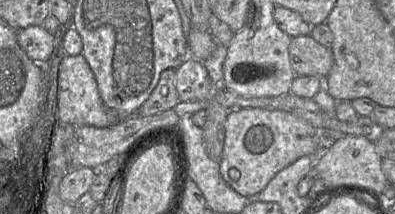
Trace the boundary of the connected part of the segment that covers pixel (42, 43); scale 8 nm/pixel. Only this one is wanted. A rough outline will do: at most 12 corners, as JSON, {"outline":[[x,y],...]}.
{"outline":[[42,25],[18,29],[26,55],[46,65],[60,48]]}

